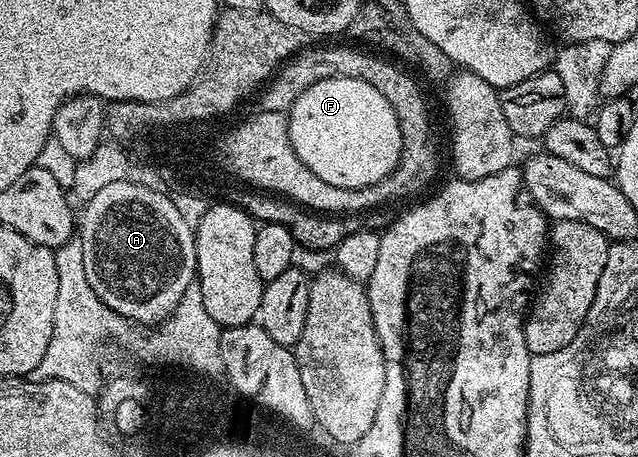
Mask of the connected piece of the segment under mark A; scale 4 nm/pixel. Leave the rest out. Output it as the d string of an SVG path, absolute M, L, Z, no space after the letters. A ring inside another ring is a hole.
M168 197L154 198L138 211L121 211L120 205L113 203L102 215L79 219L79 238L91 289L133 325L164 323L187 293L187 285L197 277L194 228L183 221Z

